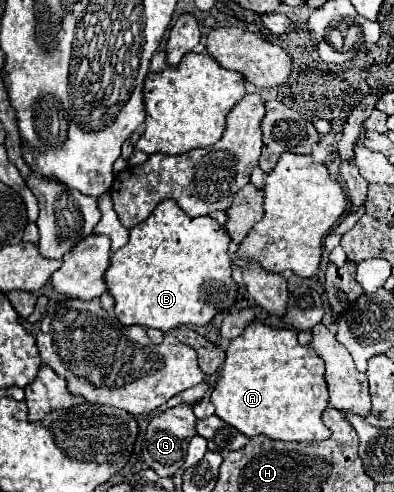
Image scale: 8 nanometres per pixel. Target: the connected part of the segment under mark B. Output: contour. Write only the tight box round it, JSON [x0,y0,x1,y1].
[105,199,237,331]

